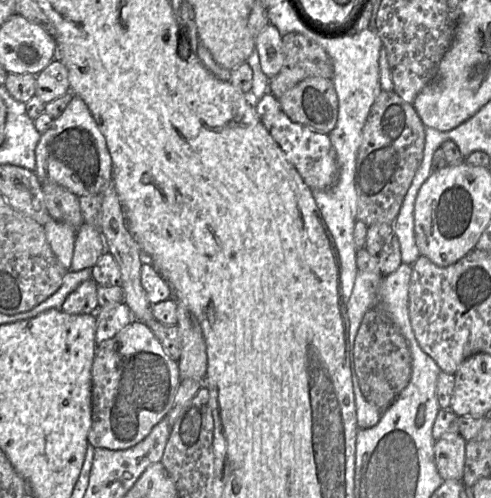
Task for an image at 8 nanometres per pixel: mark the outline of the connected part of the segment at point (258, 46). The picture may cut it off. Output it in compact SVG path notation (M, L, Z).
M269 24L255 39L255 49L260 58L263 73L272 79L284 63L283 36L277 27Z

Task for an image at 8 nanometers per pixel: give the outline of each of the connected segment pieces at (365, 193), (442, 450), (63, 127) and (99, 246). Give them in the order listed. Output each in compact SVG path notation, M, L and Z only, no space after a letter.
M394 91L380 92L363 127L356 159L356 220L368 227L379 223L394 223L423 159L425 128L412 104L404 101Z
M459 433L444 436L435 441L434 461L443 480L462 480L466 442Z
M73 94L65 110L41 134L35 150L38 180L54 182L68 189L78 198L102 195L112 183L112 160L106 140L85 102Z
M84 222L77 230L70 271L93 268L105 251L106 245L100 230Z

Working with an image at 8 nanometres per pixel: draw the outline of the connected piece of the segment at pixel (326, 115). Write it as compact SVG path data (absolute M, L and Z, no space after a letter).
M307 78L278 99L291 121L329 134L337 123L338 96L332 80Z

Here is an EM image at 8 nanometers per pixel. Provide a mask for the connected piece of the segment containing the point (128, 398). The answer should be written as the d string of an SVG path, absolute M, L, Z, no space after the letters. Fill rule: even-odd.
M132 320L113 338L96 346L89 444L95 449L124 450L141 442L170 411L180 381L178 361L165 352L144 322Z

